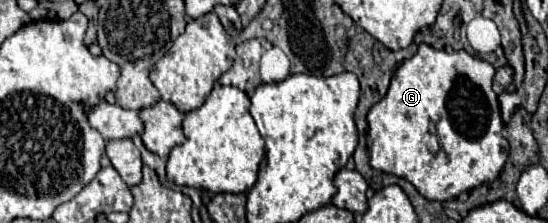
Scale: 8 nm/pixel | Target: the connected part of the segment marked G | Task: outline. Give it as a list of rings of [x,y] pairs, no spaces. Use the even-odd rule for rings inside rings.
[[[419,44],[419,50],[413,58],[401,62],[401,66],[397,68],[397,72],[393,74],[391,78],[391,86],[387,90],[387,94],[369,110],[367,114],[367,122],[369,122],[369,154],[371,154],[371,166],[375,170],[381,170],[381,172],[387,172],[387,174],[395,174],[395,176],[401,176],[401,178],[407,178],[417,190],[421,196],[425,196],[427,200],[451,200],[455,196],[459,196],[461,192],[467,192],[467,190],[473,190],[485,182],[493,182],[499,172],[503,170],[505,166],[505,160],[509,156],[509,142],[507,138],[503,136],[503,120],[501,120],[501,108],[499,108],[499,100],[497,100],[497,94],[493,92],[491,84],[493,84],[493,74],[495,74],[495,68],[477,58],[477,56],[471,56],[467,54],[465,50],[453,50],[453,52],[447,52],[447,50],[437,50],[429,44]]]

